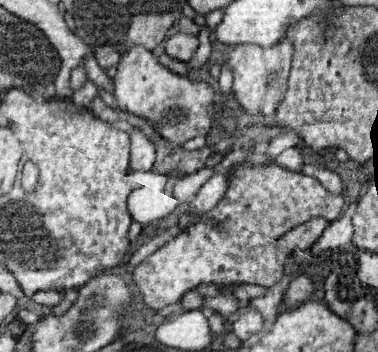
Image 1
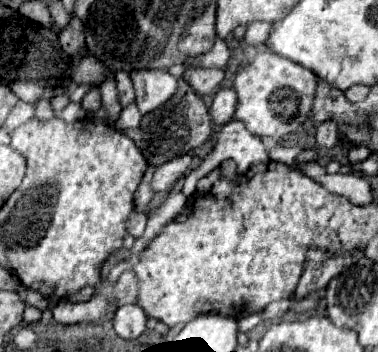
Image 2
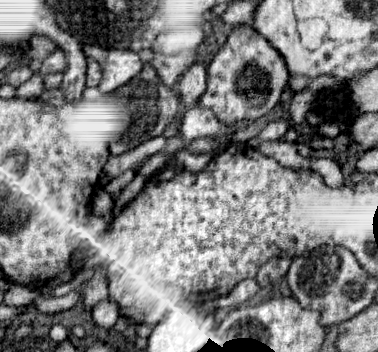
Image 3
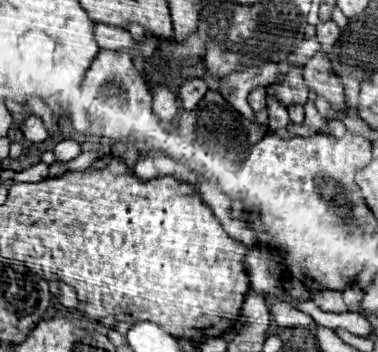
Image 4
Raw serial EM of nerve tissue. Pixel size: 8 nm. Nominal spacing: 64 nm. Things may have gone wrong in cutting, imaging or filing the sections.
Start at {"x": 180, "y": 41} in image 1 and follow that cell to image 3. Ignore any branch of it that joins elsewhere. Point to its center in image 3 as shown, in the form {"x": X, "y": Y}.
{"x": 171, "y": 67}

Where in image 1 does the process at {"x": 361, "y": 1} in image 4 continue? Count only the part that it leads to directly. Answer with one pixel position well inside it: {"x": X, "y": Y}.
{"x": 27, "y": 0}

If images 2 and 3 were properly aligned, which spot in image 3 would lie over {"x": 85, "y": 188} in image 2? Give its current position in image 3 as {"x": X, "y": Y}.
{"x": 47, "y": 167}

